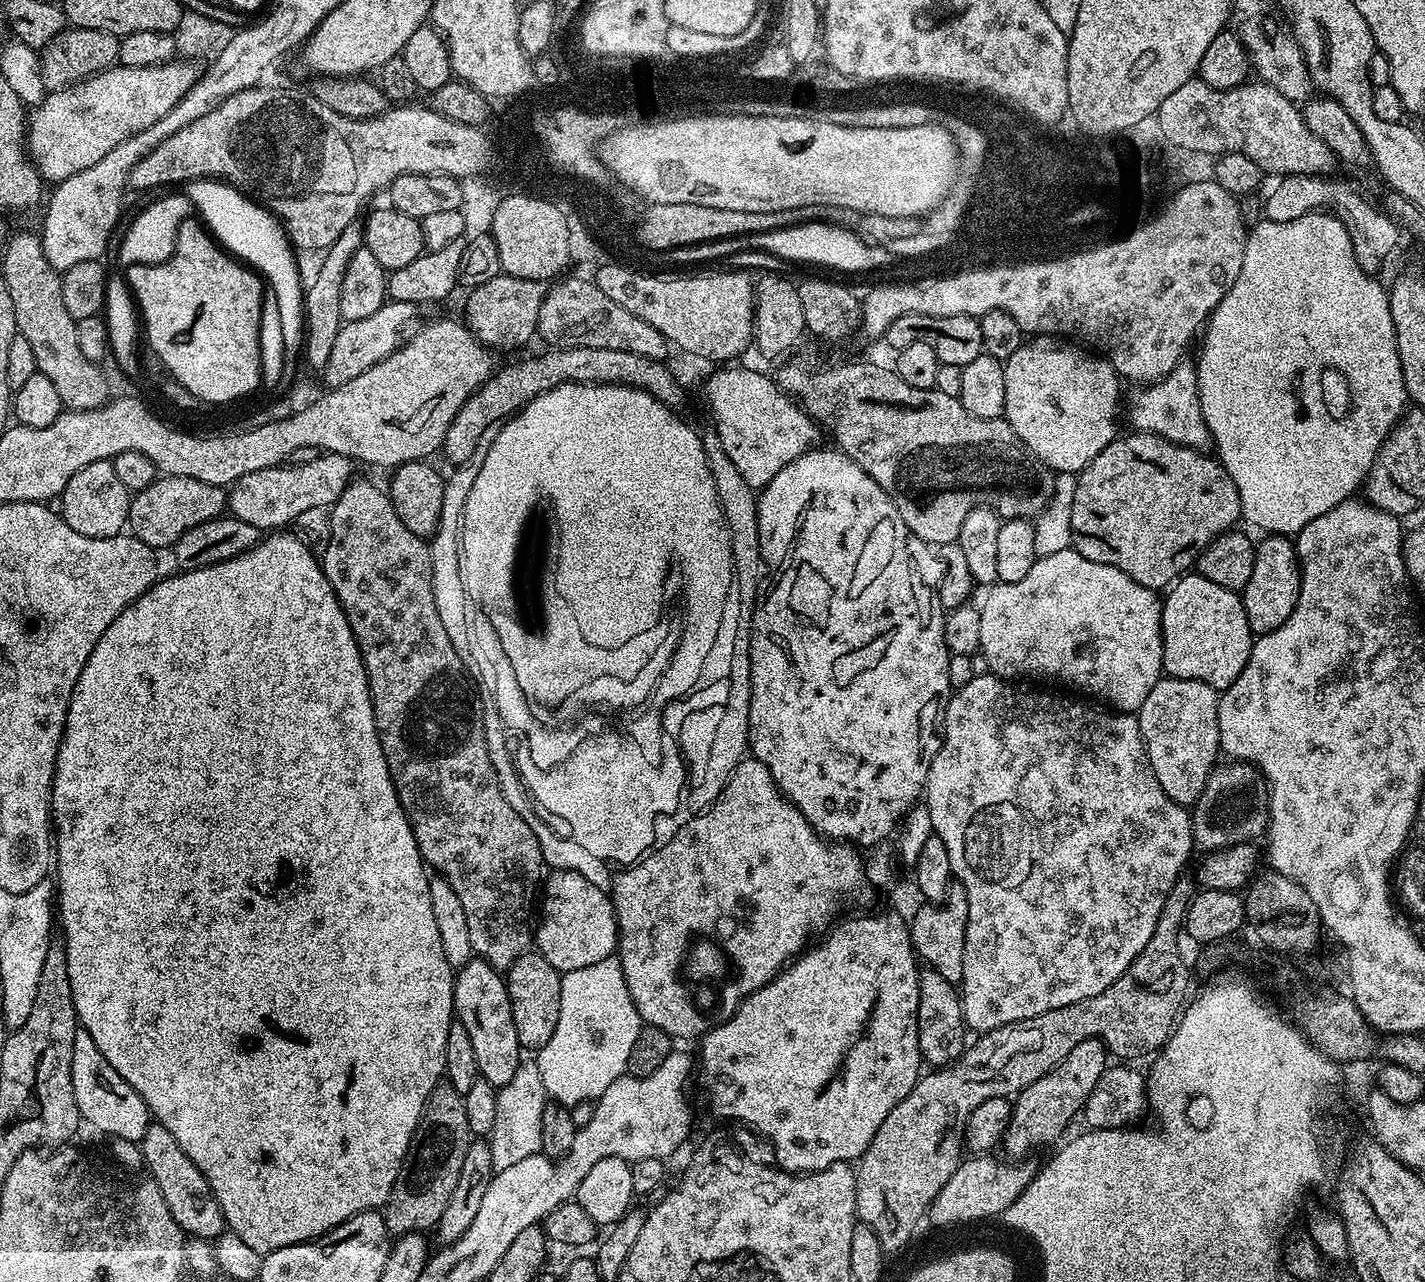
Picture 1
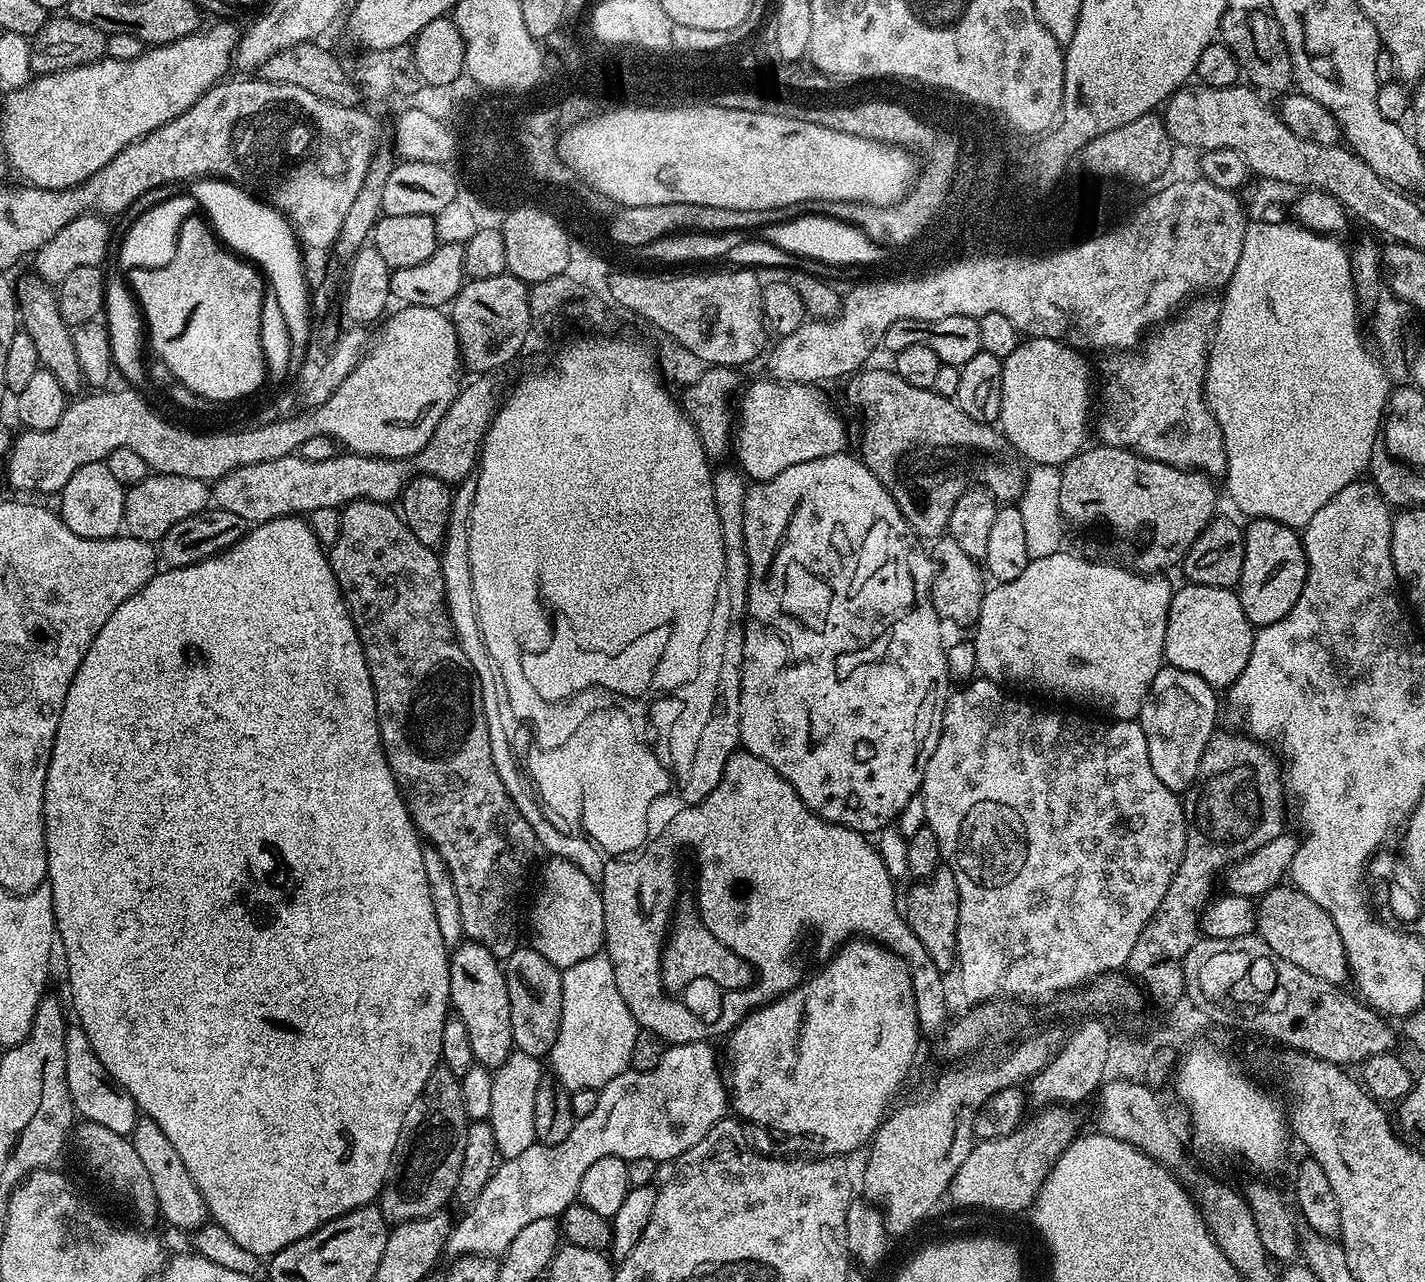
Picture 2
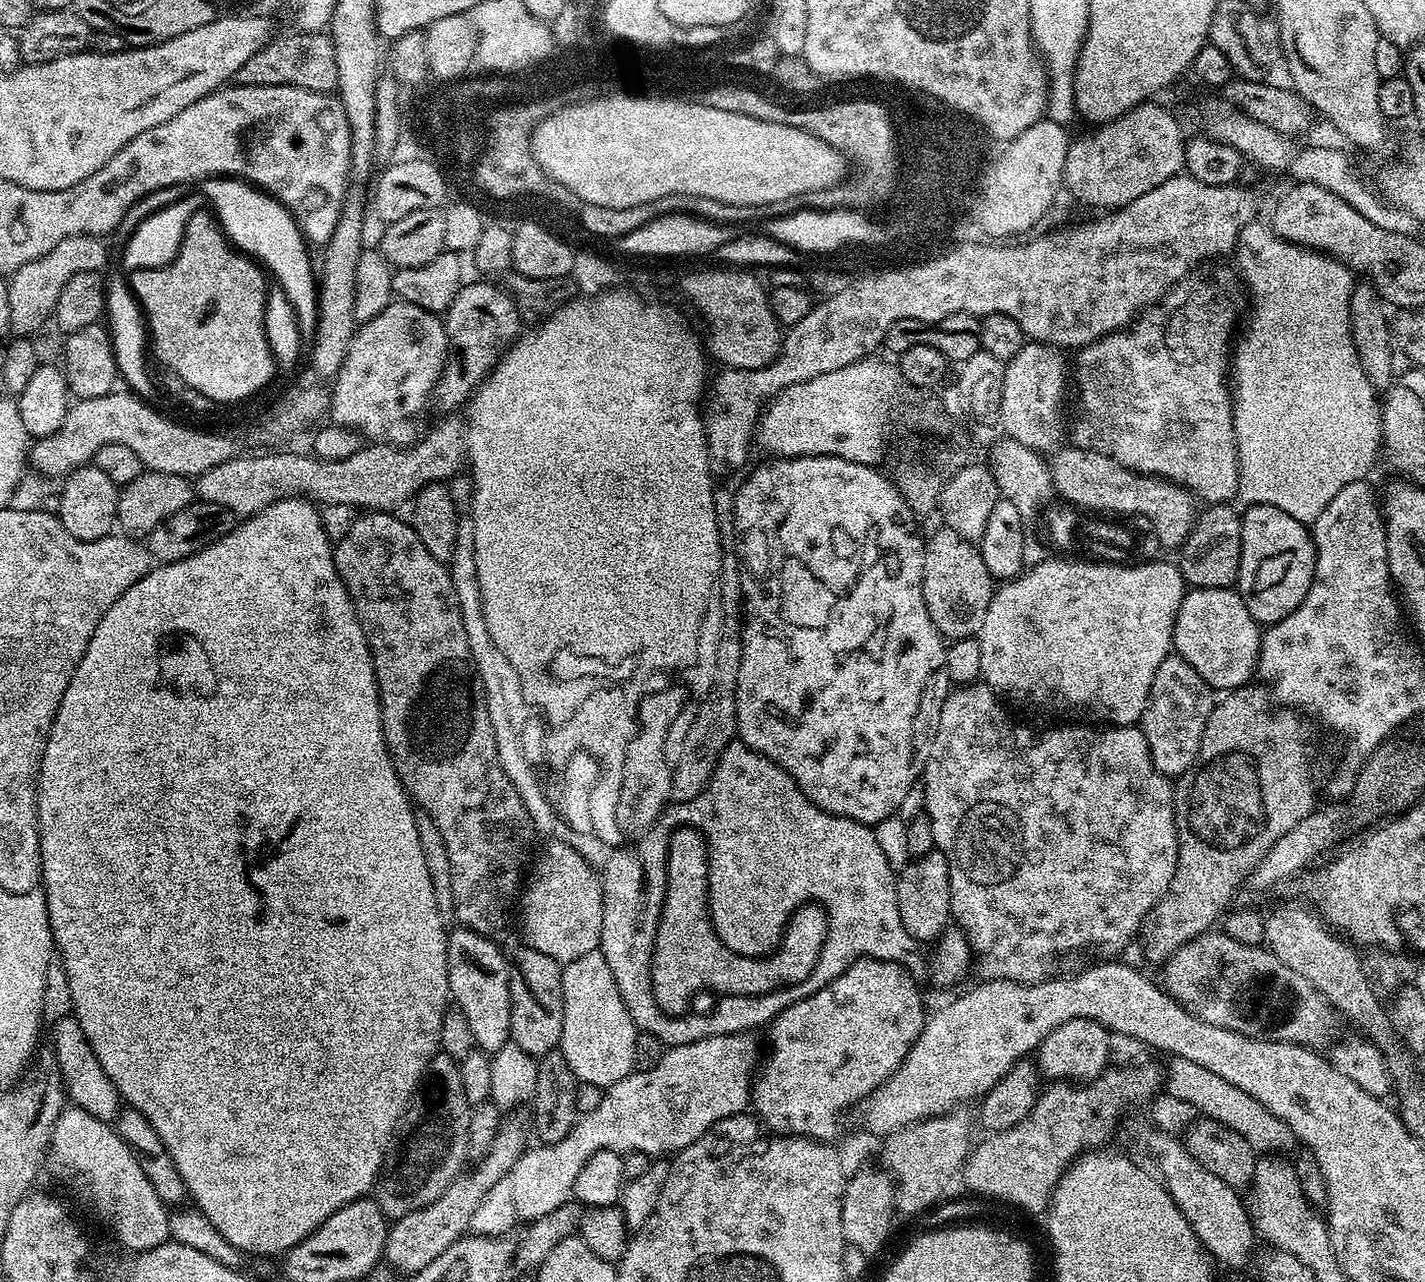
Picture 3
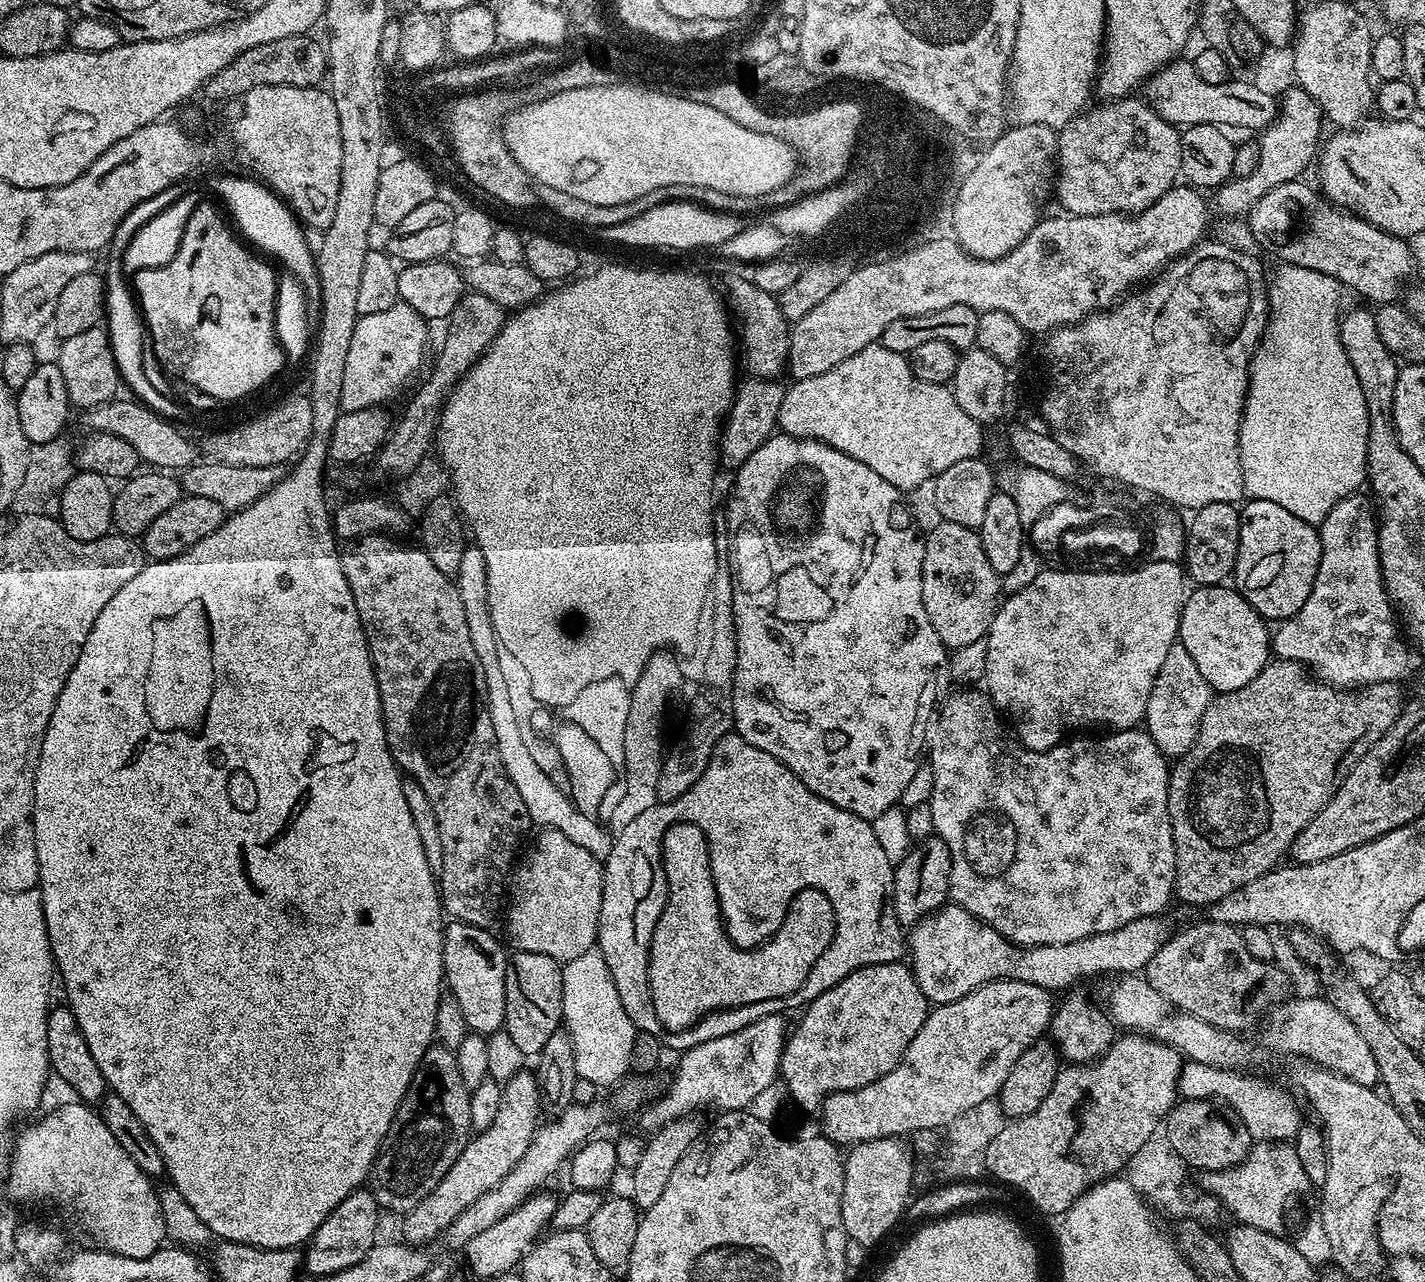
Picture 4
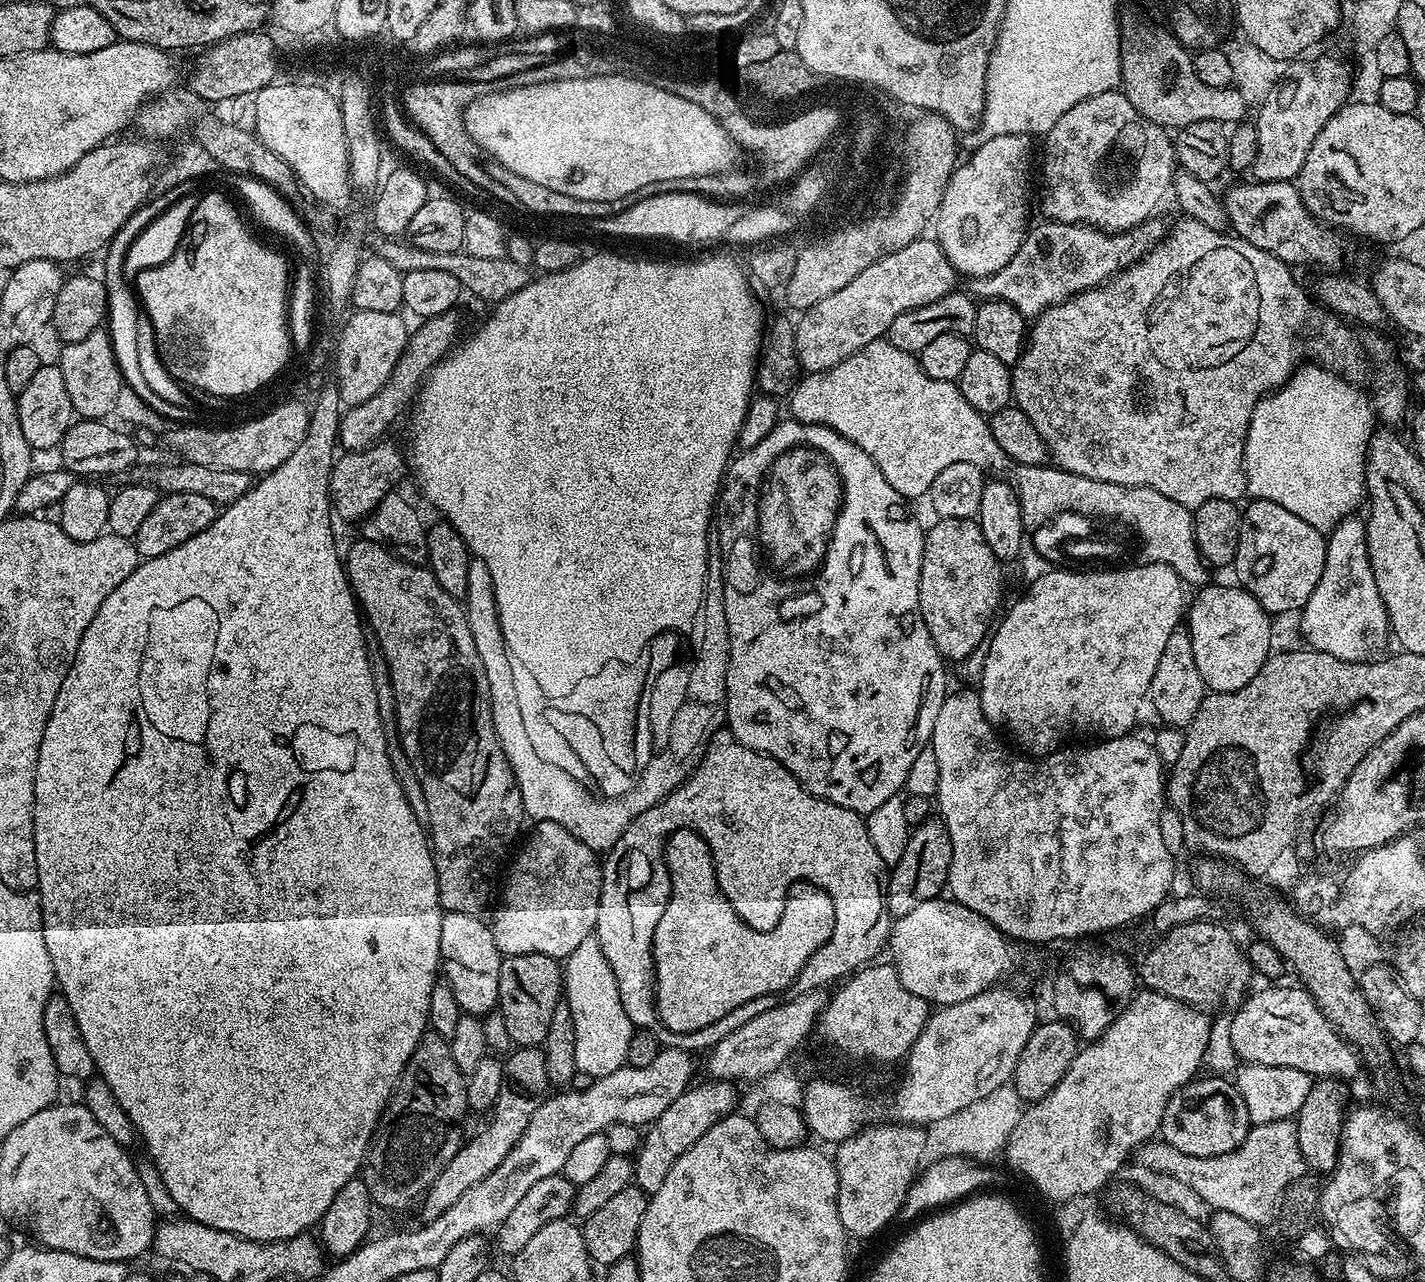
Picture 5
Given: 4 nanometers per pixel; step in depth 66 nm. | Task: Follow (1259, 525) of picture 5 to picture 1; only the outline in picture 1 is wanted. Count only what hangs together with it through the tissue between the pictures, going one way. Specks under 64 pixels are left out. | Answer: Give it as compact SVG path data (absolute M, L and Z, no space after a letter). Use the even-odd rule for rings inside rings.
M1268 534L1263 537L1264 541L1255 545L1256 557L1254 558L1254 574L1250 574L1250 582L1246 582L1242 593L1246 618L1250 622L1250 630L1253 634L1263 634L1278 630L1286 618L1294 610L1300 593L1300 559L1296 557L1295 543L1287 536Z

